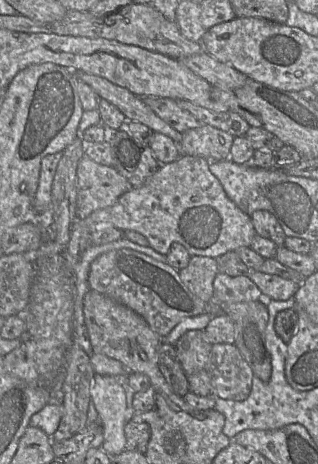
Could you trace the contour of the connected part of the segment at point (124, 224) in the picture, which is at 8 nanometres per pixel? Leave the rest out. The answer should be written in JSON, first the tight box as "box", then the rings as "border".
{"box":[85,155,256,258],"border":[[[190,155],[162,164],[143,185],[132,188],[113,206],[97,210],[85,220],[90,227],[109,223],[123,232],[138,232],[146,237],[150,247],[165,256],[173,243],[179,243],[191,256],[217,258],[228,251],[251,247],[256,235],[251,216],[228,198],[211,173],[209,161]]]}

